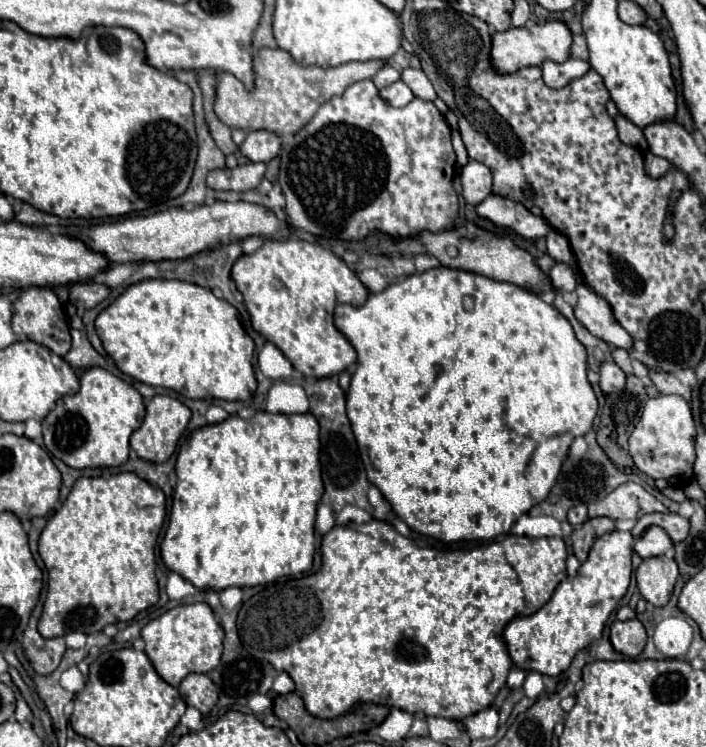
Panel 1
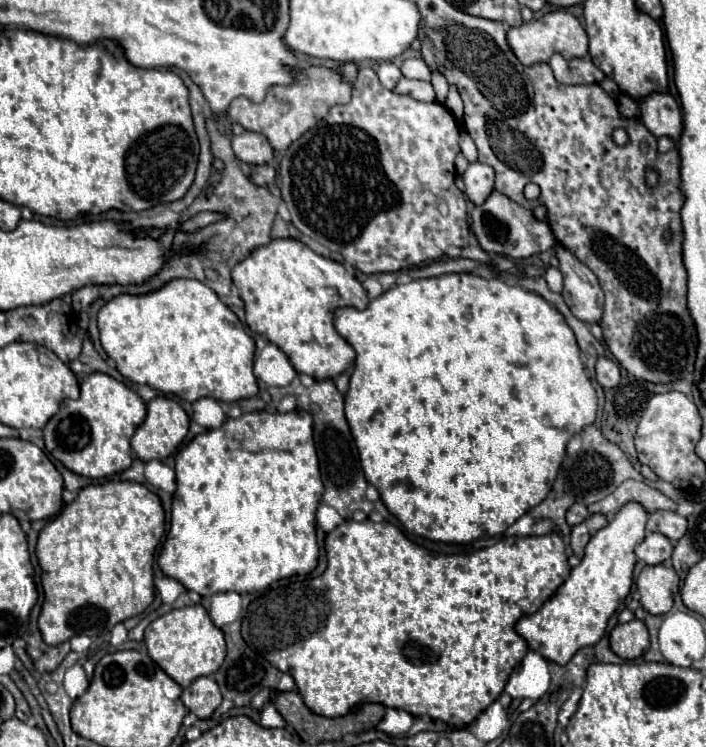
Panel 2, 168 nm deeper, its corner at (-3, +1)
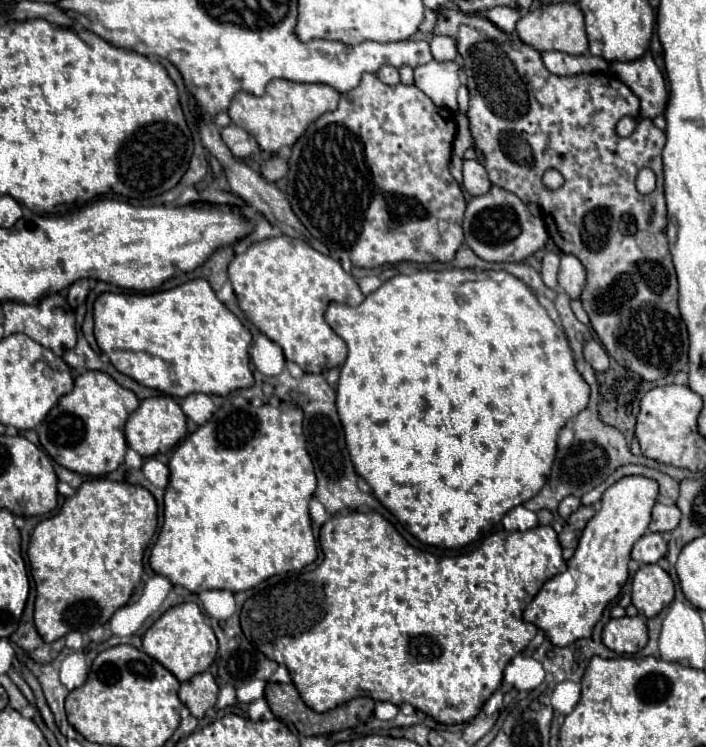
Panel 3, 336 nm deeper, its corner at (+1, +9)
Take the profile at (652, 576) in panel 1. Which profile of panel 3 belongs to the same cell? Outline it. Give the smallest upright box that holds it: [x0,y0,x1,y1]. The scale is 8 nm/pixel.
[633,564,675,618]

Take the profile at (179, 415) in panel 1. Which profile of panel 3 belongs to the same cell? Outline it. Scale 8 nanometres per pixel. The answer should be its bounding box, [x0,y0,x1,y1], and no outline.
[125,396,187,458]

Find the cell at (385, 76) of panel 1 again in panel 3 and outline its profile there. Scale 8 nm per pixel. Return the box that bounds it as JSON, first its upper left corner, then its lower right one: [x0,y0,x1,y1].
[377,66,399,84]

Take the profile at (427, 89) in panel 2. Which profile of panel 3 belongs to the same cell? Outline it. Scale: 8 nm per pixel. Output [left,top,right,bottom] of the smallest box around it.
[415,62,461,110]

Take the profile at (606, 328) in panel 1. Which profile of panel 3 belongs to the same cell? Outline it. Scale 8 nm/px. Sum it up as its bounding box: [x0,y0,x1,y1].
[559,254,585,300]

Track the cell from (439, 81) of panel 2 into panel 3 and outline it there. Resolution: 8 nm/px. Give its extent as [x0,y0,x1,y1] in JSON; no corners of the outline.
[431,36,457,62]

